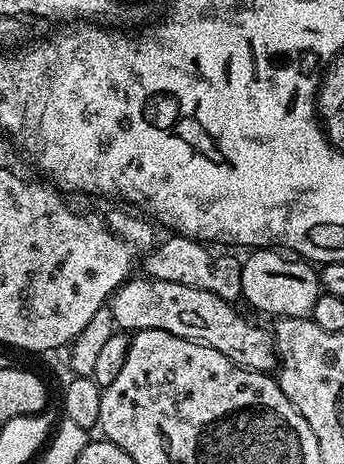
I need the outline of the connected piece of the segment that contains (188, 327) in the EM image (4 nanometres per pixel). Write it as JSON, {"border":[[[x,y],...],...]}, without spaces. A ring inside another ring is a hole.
{"border":[[[150,276],[132,277],[123,283],[109,299],[111,318],[123,332],[160,330],[185,340],[217,348],[221,356],[229,356],[246,370],[271,372],[276,369],[275,339],[270,329],[254,326],[228,299],[196,286],[177,284]]]}

